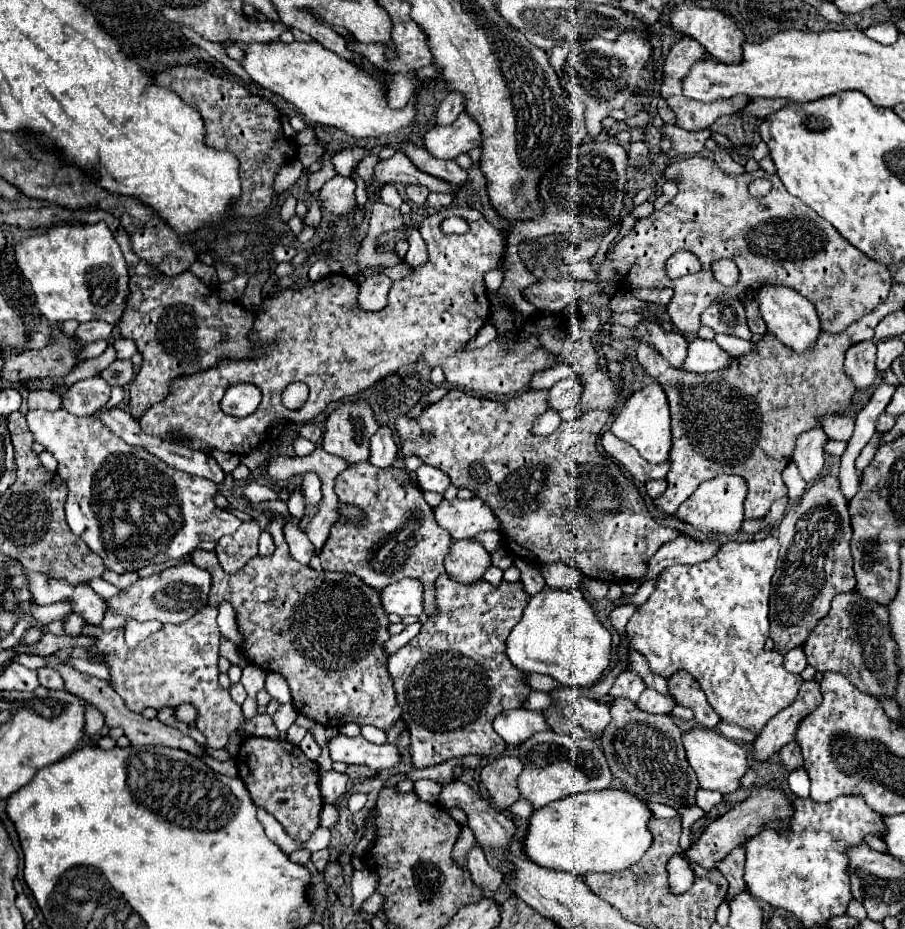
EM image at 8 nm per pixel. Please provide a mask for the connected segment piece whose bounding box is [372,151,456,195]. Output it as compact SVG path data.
M402 151L394 153L386 161L378 161L372 183L408 183L408 185L420 183L420 185L428 187L430 191L442 191L442 193L456 195L456 189L452 185L442 183L442 179L436 179L436 177L416 169Z

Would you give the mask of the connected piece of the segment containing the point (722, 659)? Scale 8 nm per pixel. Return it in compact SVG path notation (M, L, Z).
M772 535L762 541L728 541L716 551L714 557L702 563L672 565L658 575L654 593L642 607L638 607L638 611L626 625L632 649L640 651L648 659L652 673L664 679L678 671L690 673L698 681L708 703L718 711L722 721L748 727L756 731L756 735L768 723L768 719L772 719L796 699L802 685L800 675L792 675L784 669L780 653L764 649L770 631L770 577L776 571L778 551L780 543Z

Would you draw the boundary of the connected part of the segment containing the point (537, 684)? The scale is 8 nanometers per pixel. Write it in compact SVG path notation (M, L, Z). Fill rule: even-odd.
M537 673L528 674L526 681L533 690L538 691L549 692L560 687L560 684L551 677Z

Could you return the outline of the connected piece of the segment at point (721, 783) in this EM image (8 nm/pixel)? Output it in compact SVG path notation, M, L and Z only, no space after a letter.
M692 727L692 729L682 733L682 745L686 749L688 763L694 769L702 789L720 791L722 795L738 789L738 783L740 783L742 775L748 771L748 755L746 755L746 751L740 743L736 743L732 739L726 739L724 735L720 735L714 729Z

